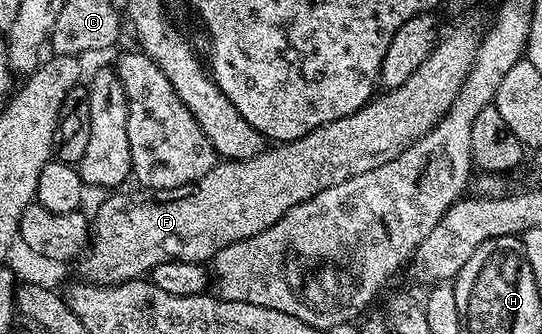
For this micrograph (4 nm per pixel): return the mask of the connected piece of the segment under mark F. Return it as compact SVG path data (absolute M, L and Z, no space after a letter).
M463 25L460 29L453 30L444 41L442 38L436 44L433 52L425 59L425 63L421 63L417 67L417 71L413 71L413 75L409 75L409 79L405 79L405 83L401 87L380 92L374 99L362 105L353 115L345 115L345 119L333 119L333 123L325 123L297 139L272 144L270 147L264 148L263 152L257 154L256 157L245 157L242 161L220 160L200 181L184 185L182 189L149 189L138 191L139 193L115 191L110 195L104 196L107 198L100 203L95 217L93 213L93 240L81 257L83 273L87 276L84 278L96 285L110 285L114 287L121 284L122 281L133 281L142 278L144 275L150 274L151 269L157 267L158 264L165 263L166 261L210 262L225 246L232 245L238 241L244 241L261 231L265 231L269 227L273 227L273 223L277 223L277 219L281 219L293 207L313 199L313 195L321 195L321 191L329 191L329 187L337 187L337 183L345 183L345 179L353 179L353 175L365 175L365 171L373 171L373 167L381 167L381 163L389 163L393 159L397 159L397 155L401 155L401 151L413 147L413 143L417 143L426 135L449 111L449 107L453 107L453 101L457 99L457 93L461 91L461 85L465 83L471 71L471 65L474 63L475 56L479 51L480 40L480 34L478 32L475 34L473 26Z

